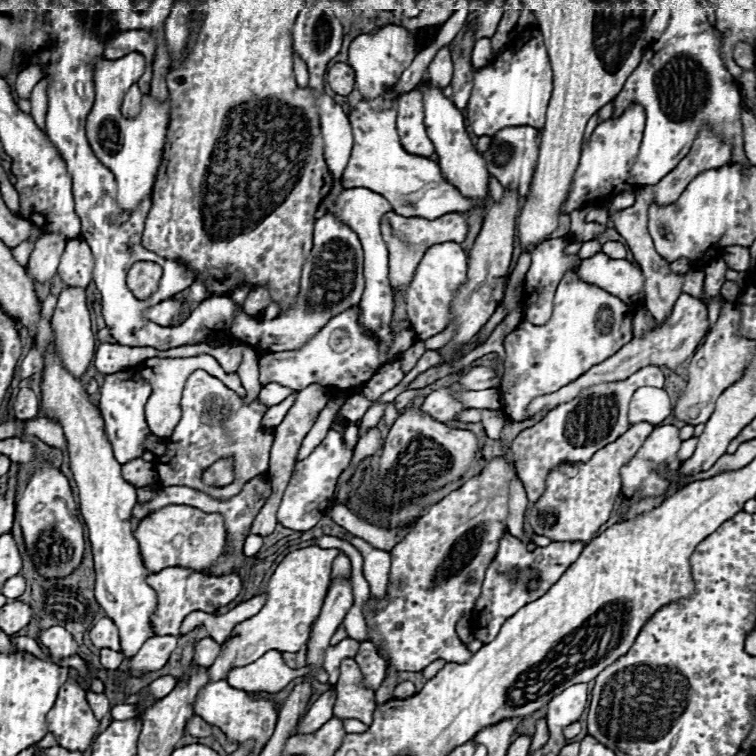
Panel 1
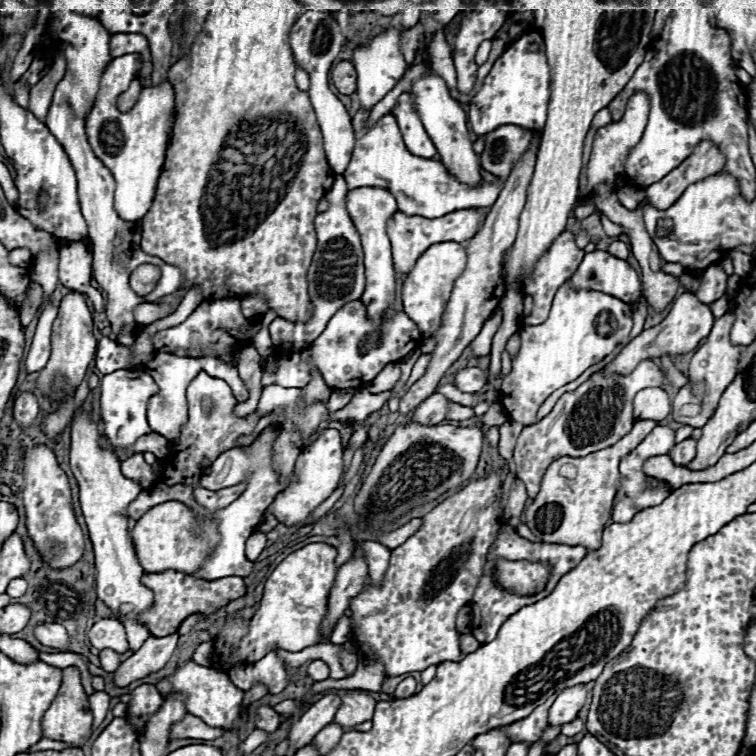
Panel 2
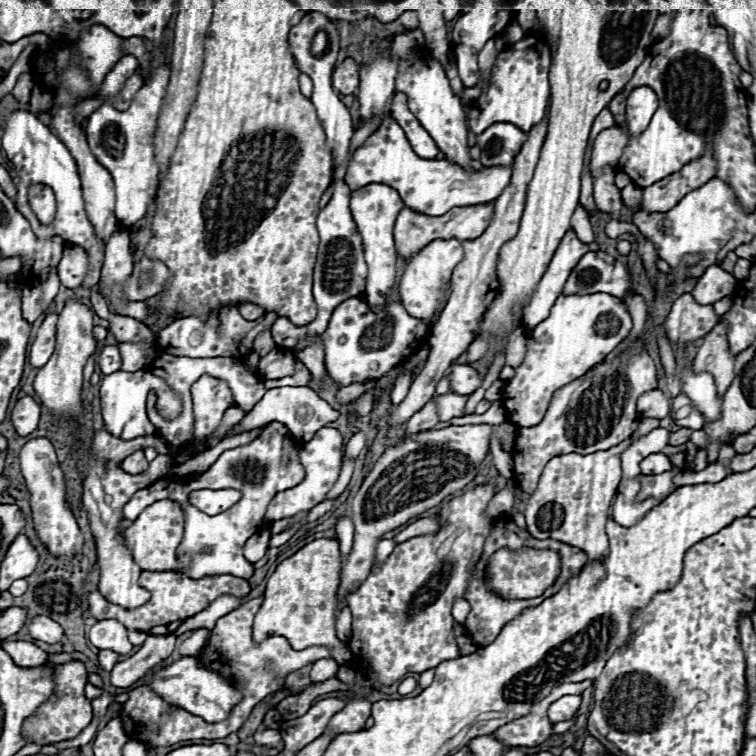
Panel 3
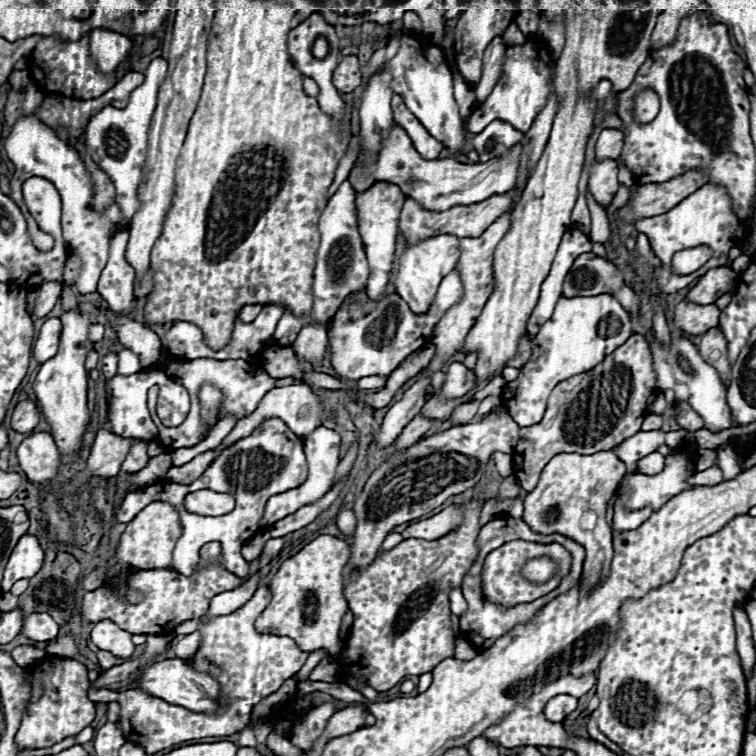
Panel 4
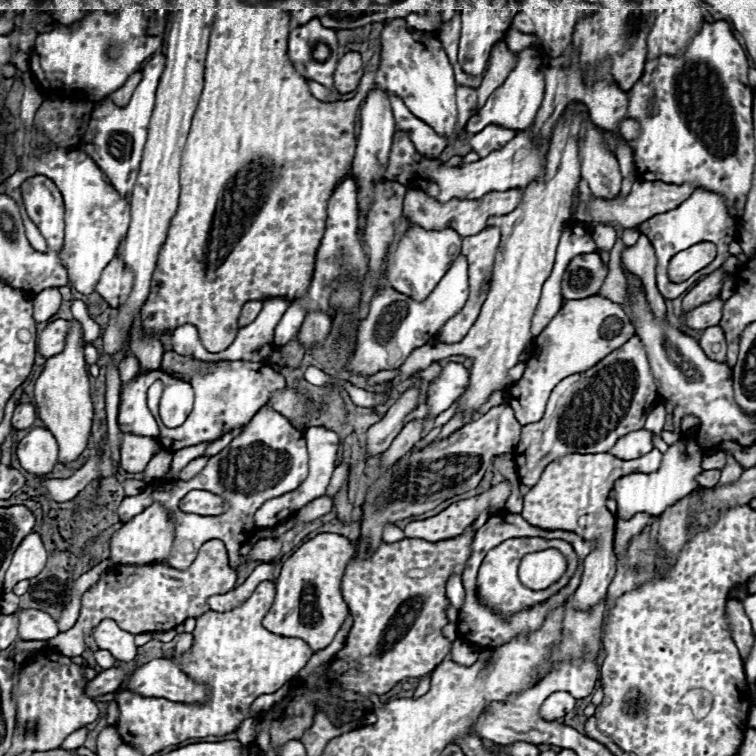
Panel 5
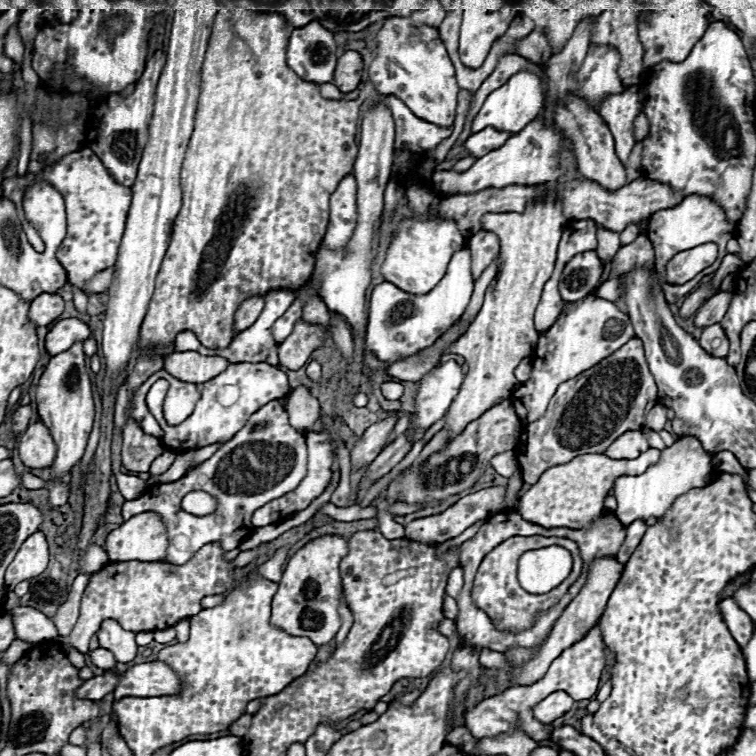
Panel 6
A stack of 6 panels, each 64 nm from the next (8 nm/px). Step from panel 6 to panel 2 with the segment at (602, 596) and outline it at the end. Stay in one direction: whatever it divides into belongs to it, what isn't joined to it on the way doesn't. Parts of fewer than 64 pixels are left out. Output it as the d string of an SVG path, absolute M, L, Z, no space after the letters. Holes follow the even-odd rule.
M641 420L634 428L610 448L598 450L586 458L562 456L550 464L542 478L538 496L526 508L526 526L542 540L556 544L582 544L586 548L598 548L602 530L610 518L614 496L620 488L620 460L630 454L650 432L658 425L653 420Z

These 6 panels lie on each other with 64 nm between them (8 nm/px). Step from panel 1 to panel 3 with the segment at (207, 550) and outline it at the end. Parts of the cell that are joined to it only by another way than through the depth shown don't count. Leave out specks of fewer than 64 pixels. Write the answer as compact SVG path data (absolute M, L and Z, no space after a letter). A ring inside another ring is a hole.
M160 500L150 504L130 528L124 532L126 544L130 546L134 562L142 570L152 570L152 572L164 572L164 570L184 570L190 566L190 556L176 556L176 550L184 538L184 514L178 502L172 500Z

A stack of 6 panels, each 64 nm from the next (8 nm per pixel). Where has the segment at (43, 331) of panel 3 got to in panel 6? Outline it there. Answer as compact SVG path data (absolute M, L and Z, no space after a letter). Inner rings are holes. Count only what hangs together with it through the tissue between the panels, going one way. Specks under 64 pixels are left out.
M66 318L66 320L56 320L46 334L46 352L50 356L56 356L60 352L66 352L70 344L76 340L86 340L90 336L88 326L78 320L78 318Z

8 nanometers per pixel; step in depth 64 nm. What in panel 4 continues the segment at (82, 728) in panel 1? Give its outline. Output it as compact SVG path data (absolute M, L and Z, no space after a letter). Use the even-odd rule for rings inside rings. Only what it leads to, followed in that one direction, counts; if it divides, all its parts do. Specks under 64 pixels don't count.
M46 656L46 660L42 660L42 664L32 670L32 680L44 686L44 696L26 708L16 736L18 748L50 748L68 736L76 736L94 720L96 708L94 702L86 696L90 686L88 668L82 662L60 656Z

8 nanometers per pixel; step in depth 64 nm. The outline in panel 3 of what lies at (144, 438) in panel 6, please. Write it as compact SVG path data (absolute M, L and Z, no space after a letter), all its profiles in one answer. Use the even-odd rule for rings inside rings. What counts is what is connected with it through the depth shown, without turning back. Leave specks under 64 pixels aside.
M138 450L138 452L134 452L132 456L124 458L122 464L120 464L120 468L122 468L124 472L128 472L128 474L144 474L144 472L148 470L148 462L146 462L146 458L144 458L144 452Z

